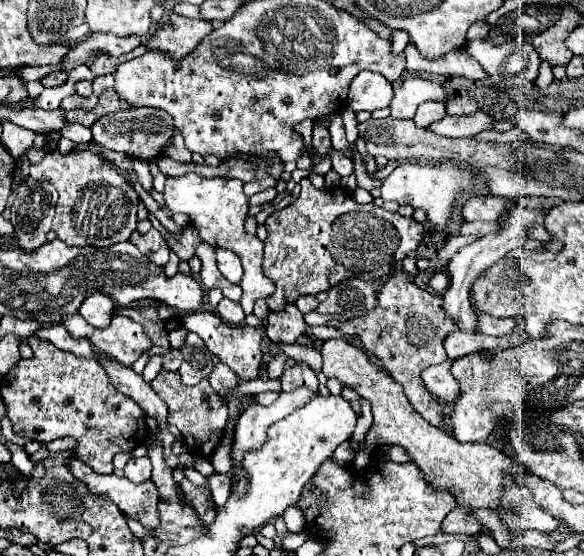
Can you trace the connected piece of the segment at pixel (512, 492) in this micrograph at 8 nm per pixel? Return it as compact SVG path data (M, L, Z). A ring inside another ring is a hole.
M506 475L506 493L502 497L502 515L496 513L510 529L514 529L514 537L518 537L526 529L536 529L540 533L554 531L558 523L544 513L532 499L528 487L520 485L512 475Z

